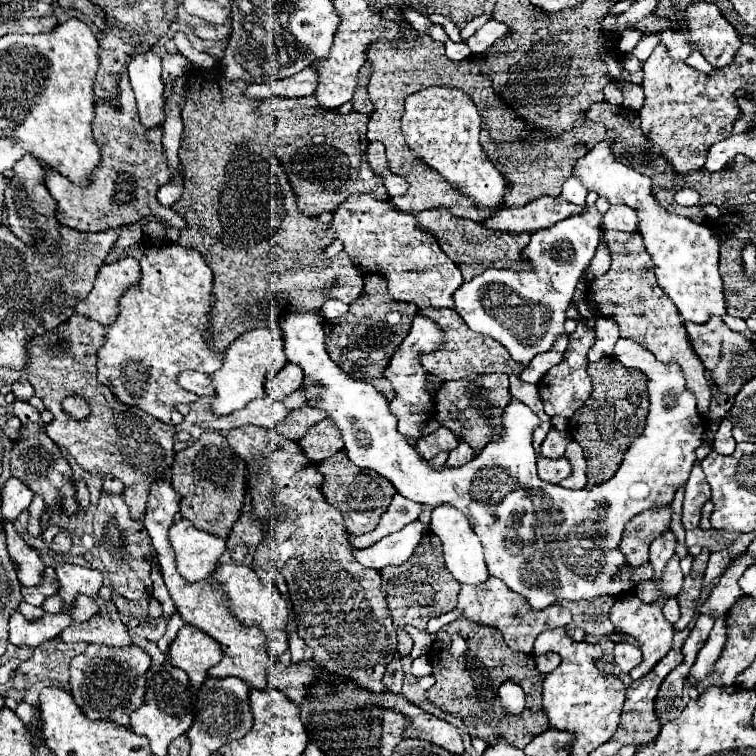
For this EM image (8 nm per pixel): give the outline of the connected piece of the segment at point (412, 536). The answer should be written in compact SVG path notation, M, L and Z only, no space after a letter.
M412 522L406 524L402 530L384 536L380 542L372 544L366 550L356 550L356 558L360 564L368 566L368 568L376 568L382 570L388 564L404 564L414 548L420 544L422 536L426 532L426 524L422 522Z

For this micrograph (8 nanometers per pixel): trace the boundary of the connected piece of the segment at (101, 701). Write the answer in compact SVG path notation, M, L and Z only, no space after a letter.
M88 644L88 648L72 658L70 664L70 690L90 720L110 718L122 726L130 724L130 714L144 696L144 674L134 672L134 644L124 648Z

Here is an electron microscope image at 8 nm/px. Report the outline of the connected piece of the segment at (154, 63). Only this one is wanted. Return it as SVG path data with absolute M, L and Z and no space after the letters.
M154 50L134 56L128 66L132 90L136 92L138 114L146 128L164 124L164 86L162 86L162 58Z

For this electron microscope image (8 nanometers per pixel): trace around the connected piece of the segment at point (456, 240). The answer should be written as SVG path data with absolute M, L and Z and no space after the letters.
M434 208L426 212L414 214L418 220L418 226L426 232L430 232L442 252L460 268L464 280L472 280L474 276L482 274L486 268L522 268L520 252L528 244L530 234L510 234L510 232L486 232L478 222L456 218L446 208Z

